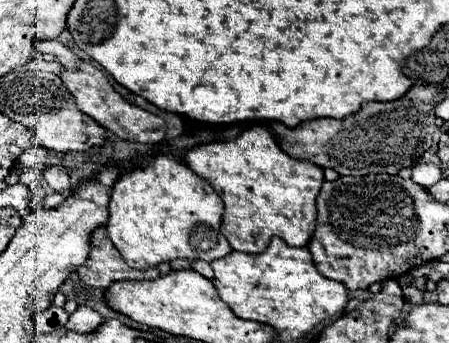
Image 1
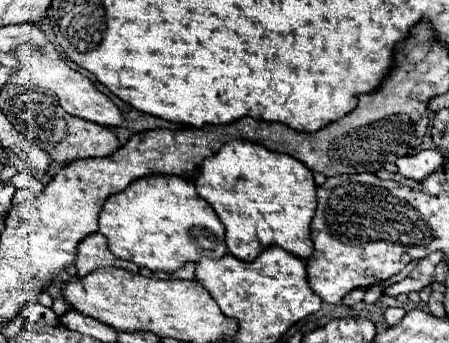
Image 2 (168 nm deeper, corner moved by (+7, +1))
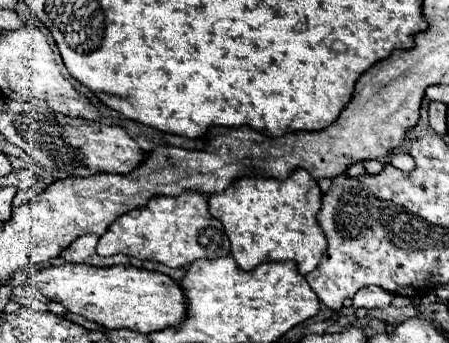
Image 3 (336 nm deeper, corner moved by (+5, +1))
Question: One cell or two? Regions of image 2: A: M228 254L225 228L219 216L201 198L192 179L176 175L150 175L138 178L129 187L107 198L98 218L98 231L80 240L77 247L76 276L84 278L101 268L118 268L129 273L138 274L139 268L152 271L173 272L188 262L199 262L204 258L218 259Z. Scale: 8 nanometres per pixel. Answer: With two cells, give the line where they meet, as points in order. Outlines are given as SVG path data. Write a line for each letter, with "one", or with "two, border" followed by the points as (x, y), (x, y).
A: two, border (98, 230), (106, 239), (106, 245), (112, 253), (118, 257), (133, 261), (139, 267)

